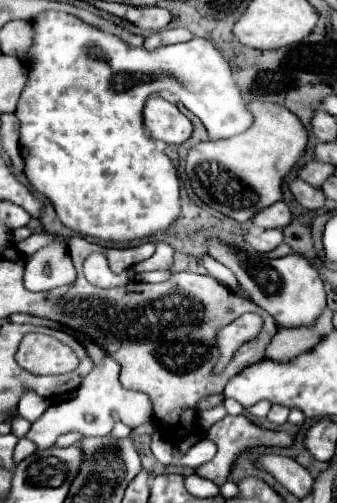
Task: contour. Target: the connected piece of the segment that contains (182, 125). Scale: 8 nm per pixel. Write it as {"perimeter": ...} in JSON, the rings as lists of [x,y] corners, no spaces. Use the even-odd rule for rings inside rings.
{"perimeter":[[[161,96],[147,98],[143,120],[147,132],[155,140],[163,140],[167,144],[183,144],[193,132],[189,118],[181,114],[175,104],[163,100]]]}

